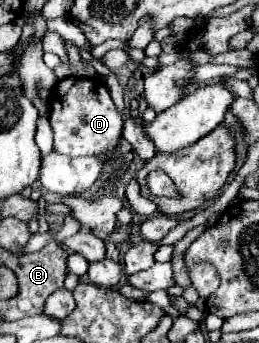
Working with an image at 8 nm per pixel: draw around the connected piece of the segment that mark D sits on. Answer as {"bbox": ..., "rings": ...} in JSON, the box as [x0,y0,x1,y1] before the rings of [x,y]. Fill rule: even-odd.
{"bbox":[50,78,124,158],"rings":[[[66,78],[50,94],[50,126],[54,132],[54,152],[78,158],[78,156],[102,156],[114,152],[122,136],[124,120],[114,106],[104,82],[90,78]]]}

